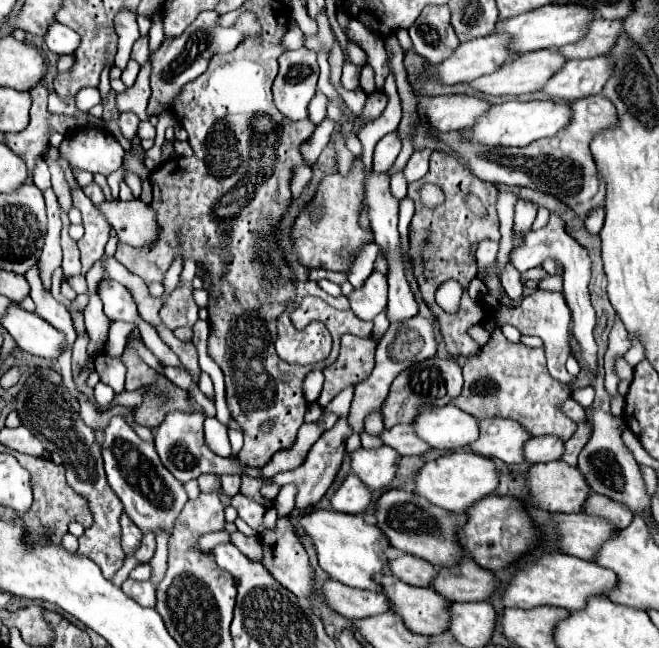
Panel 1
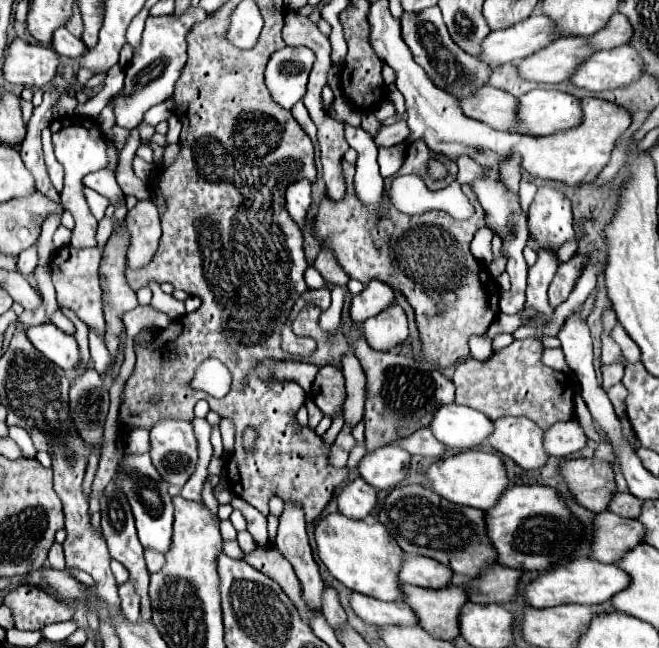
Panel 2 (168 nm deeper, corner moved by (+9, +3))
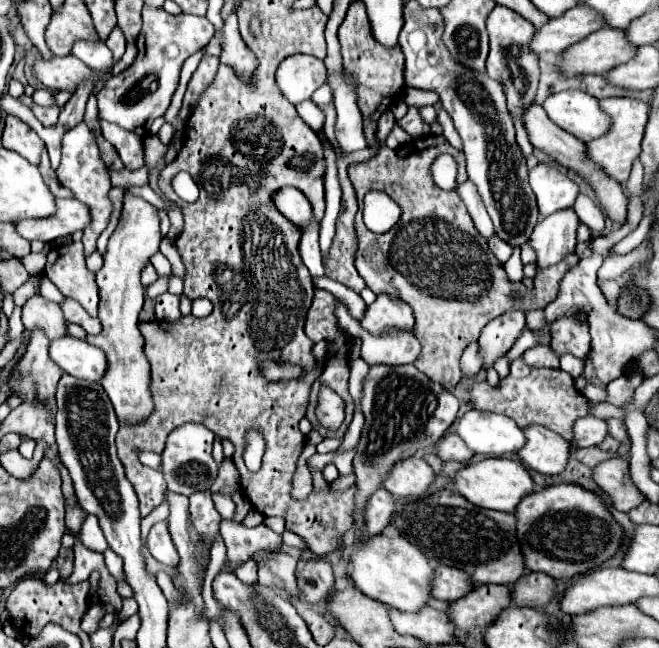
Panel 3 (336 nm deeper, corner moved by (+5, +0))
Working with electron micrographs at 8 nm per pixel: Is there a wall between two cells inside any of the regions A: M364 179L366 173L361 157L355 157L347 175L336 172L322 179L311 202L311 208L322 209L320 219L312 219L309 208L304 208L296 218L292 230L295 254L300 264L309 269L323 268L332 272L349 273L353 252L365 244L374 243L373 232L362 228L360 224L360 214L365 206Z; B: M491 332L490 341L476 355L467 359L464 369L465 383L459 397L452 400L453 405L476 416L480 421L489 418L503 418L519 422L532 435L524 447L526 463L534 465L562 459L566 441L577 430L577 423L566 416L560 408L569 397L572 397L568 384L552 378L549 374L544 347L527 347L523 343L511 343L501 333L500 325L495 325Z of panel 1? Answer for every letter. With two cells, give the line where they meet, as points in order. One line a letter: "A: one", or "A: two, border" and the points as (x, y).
A: one
B: two, border (532, 437), (553, 434), (565, 441)

